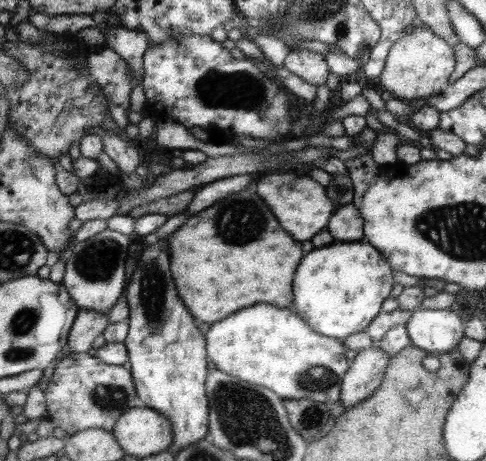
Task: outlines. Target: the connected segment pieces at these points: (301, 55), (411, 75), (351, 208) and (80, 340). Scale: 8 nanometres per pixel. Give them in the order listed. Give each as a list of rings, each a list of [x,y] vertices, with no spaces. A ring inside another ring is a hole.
[[[292,48],[283,64],[290,72],[300,76],[302,80],[318,86],[326,83],[330,72],[325,56],[309,51]]]
[[[416,27],[412,33],[405,34],[395,46],[392,46],[383,74],[379,76],[380,84],[388,92],[392,92],[394,99],[415,101],[427,98],[441,93],[450,86],[450,76],[455,64],[455,50],[451,44],[428,27]]]
[[[353,204],[341,205],[327,224],[327,229],[335,241],[343,242],[365,240],[365,227],[362,213]]]
[[[80,310],[71,328],[68,348],[72,353],[88,353],[88,350],[92,348],[94,338],[102,334],[109,324],[108,314],[94,310]]]

